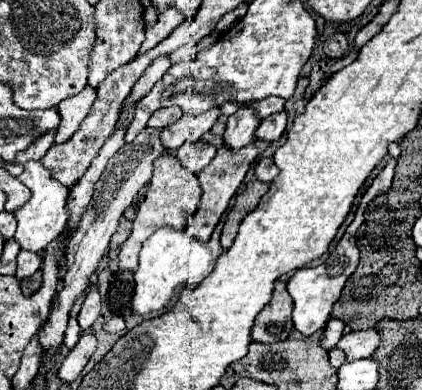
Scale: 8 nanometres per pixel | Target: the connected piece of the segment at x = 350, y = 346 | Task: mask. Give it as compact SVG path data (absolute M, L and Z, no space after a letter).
M374 328L360 330L360 332L348 332L340 338L338 348L344 350L346 362L350 362L350 360L372 356L372 352L378 348L378 340L380 340L380 336Z

